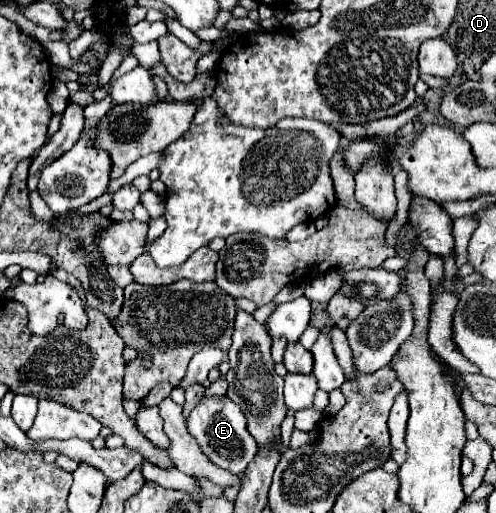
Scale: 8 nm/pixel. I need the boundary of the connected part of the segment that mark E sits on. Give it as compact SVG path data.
M202 397L202 401L190 413L188 431L214 465L232 473L244 473L246 465L258 453L258 445L246 429L246 417L242 415L240 407L236 407L228 397Z

